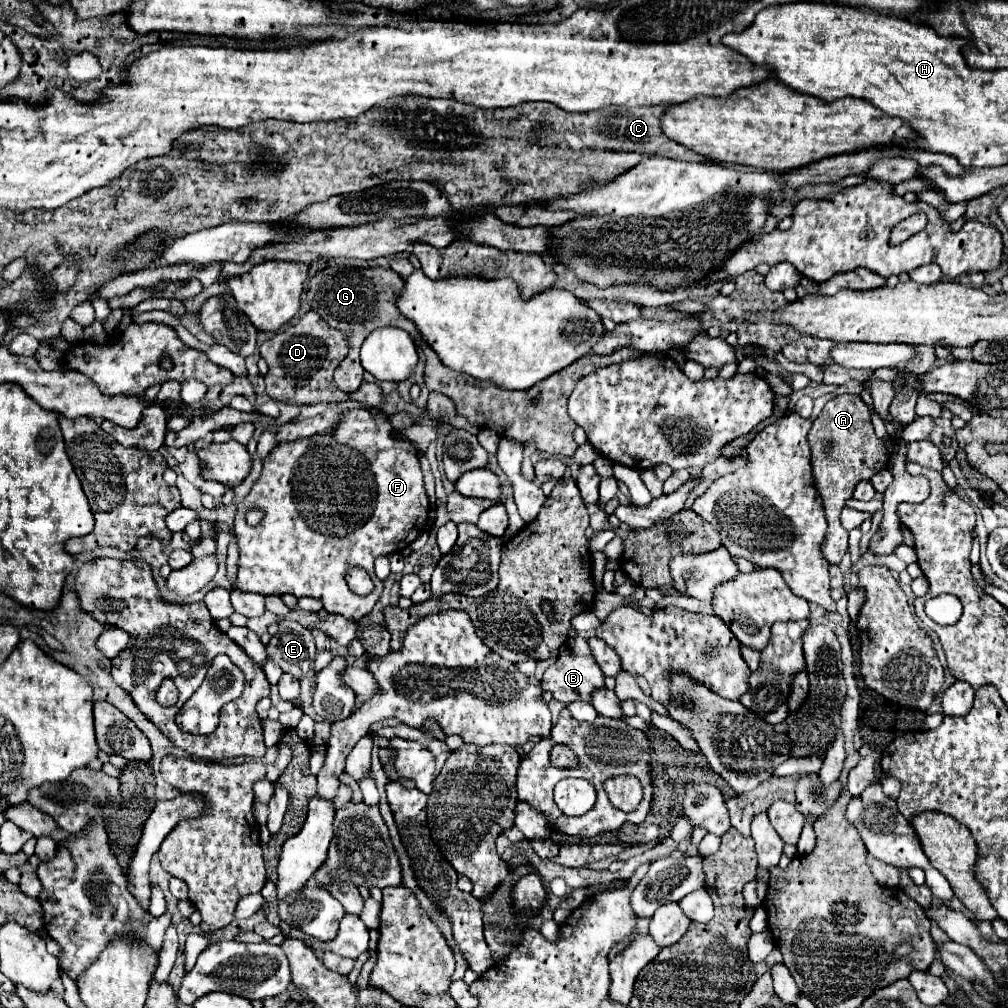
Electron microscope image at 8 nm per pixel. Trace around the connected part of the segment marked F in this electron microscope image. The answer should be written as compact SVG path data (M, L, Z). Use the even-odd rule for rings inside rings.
M368 408L348 410L340 416L340 422L332 432L278 444L264 458L260 478L254 482L250 494L236 504L234 530L240 548L236 588L262 596L294 594L296 598L320 598L330 614L360 620L370 614L382 594L382 582L374 576L374 560L410 546L424 532L426 520L428 496L424 492L420 460L414 444L394 436L390 416L372 414ZM252 504L258 504L266 512L264 520L254 528L248 526L244 518L246 508ZM350 566L360 566L370 574L374 582L370 596L356 596L348 588L344 576Z

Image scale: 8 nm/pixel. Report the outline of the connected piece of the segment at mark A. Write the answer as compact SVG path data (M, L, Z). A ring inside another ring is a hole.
M850 394L836 396L824 406L822 414L814 420L812 430L808 432L808 440L812 448L814 484L822 498L828 520L828 532L822 544L822 556L824 560L828 560L828 564L838 566L848 550L848 530L842 528L840 524L840 512L860 480L870 480L878 470L884 470L888 466L888 452L886 452L886 444L880 442L874 434L866 404L860 400L860 396L850 396ZM824 442L832 442L830 452L824 452Z

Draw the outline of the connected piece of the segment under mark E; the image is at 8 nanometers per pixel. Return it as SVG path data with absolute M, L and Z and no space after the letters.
M280 620L280 630L272 636L266 650L268 658L274 660L282 670L290 672L294 678L306 676L316 656L314 636L308 628L292 620Z

